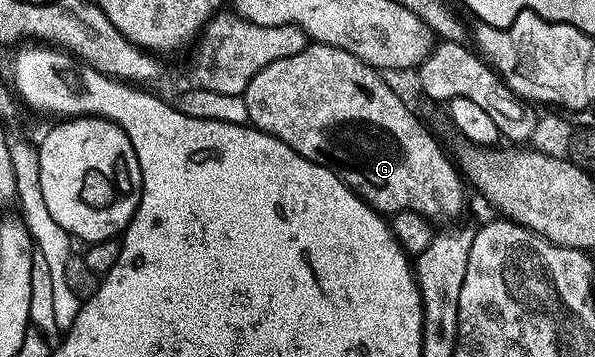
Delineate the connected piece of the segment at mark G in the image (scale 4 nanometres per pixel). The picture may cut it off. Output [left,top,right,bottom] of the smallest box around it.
[242,42,469,222]

